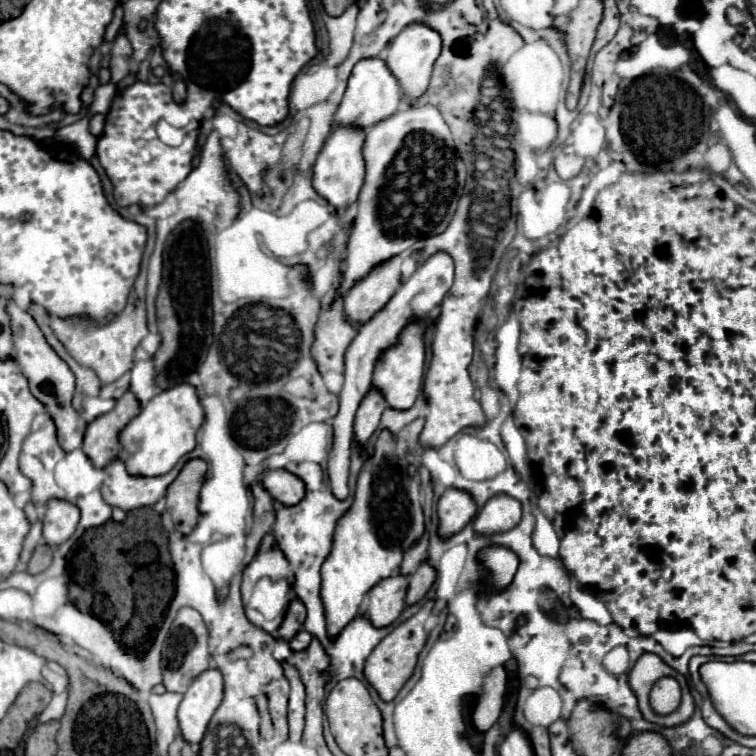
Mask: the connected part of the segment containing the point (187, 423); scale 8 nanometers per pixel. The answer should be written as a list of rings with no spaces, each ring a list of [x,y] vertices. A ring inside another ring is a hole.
[[[178,384],[154,396],[148,406],[122,430],[120,442],[128,452],[126,468],[130,474],[138,476],[158,476],[170,472],[176,462],[194,450],[196,432],[204,420],[204,408],[198,396],[198,390],[192,384]]]

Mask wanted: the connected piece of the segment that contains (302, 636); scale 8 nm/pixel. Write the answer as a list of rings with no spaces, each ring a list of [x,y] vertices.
[[[300,630],[300,632],[290,640],[290,648],[292,648],[292,650],[304,650],[304,648],[308,648],[310,640],[312,640],[312,636],[310,636],[306,630]]]

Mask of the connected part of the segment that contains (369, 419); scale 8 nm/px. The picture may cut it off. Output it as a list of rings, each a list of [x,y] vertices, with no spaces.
[[[374,386],[368,390],[368,396],[364,396],[364,400],[360,402],[360,408],[356,412],[356,424],[354,424],[354,438],[364,444],[372,432],[378,428],[380,424],[380,416],[386,408],[386,400],[382,396],[380,390],[376,390]]]

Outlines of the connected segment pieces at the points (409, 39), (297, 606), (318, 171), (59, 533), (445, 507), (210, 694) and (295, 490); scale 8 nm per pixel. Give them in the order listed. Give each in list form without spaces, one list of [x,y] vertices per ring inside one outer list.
[[[420,22],[404,26],[402,32],[390,42],[386,64],[390,66],[394,76],[400,80],[406,104],[412,104],[414,98],[420,98],[426,92],[428,82],[430,82],[430,74],[432,74],[432,66],[438,60],[440,52],[442,52],[440,34],[436,30],[432,30],[432,28],[428,28],[426,24],[420,24]]]
[[[294,598],[294,600],[288,604],[286,618],[284,618],[284,622],[280,624],[280,628],[278,628],[280,638],[290,640],[290,638],[302,628],[304,620],[306,620],[306,608],[304,608],[304,604],[302,604],[298,598]]]
[[[336,126],[332,134],[328,136],[316,164],[314,164],[314,188],[316,192],[326,198],[330,204],[334,204],[338,210],[348,208],[360,194],[360,188],[364,184],[364,158],[362,158],[362,146],[364,146],[364,128],[356,126]]]
[[[48,500],[46,504],[46,512],[42,516],[42,524],[44,524],[44,540],[48,546],[58,546],[62,542],[66,542],[80,520],[80,510],[76,508],[76,504],[66,502],[66,500]]]
[[[448,488],[438,502],[438,516],[440,516],[440,536],[452,536],[460,532],[472,518],[476,516],[478,508],[470,492],[460,488]]]
[[[210,668],[196,676],[178,708],[178,722],[184,740],[188,740],[190,744],[200,744],[206,726],[216,708],[220,706],[222,698],[224,698],[224,678],[220,670]]]
[[[270,470],[262,476],[264,490],[278,502],[292,506],[304,498],[304,484],[298,476],[290,474],[288,470]]]

